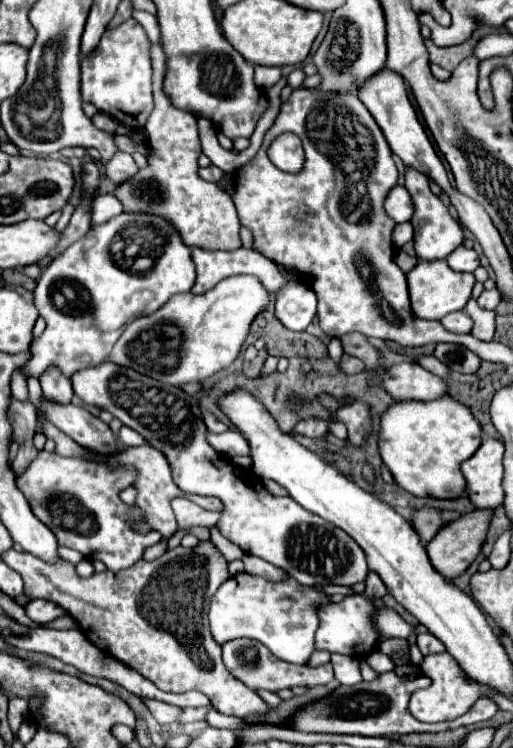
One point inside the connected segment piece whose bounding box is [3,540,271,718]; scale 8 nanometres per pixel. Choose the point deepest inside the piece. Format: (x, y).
(153, 616)

